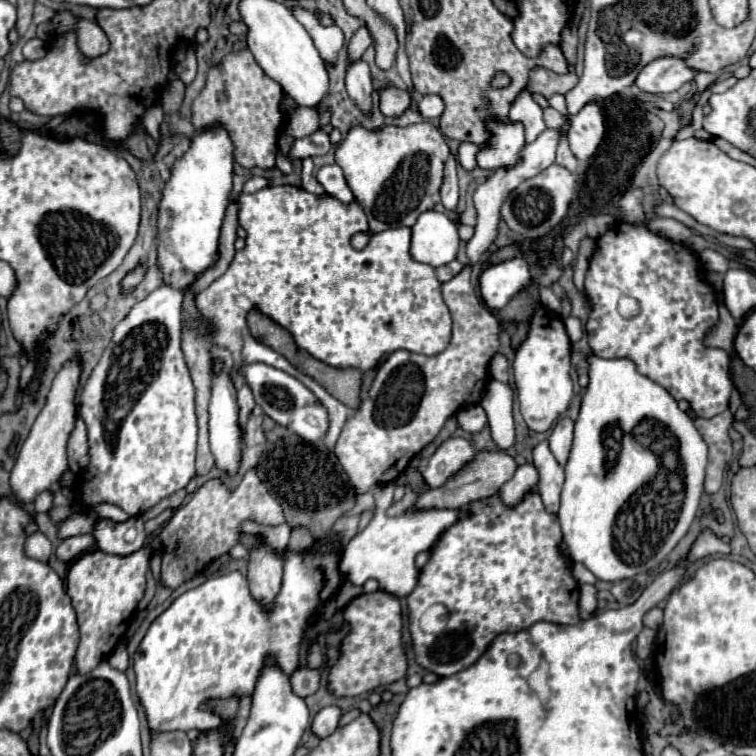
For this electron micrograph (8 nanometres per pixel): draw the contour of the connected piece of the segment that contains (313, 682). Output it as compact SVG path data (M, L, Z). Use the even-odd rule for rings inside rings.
M300 668L290 678L290 684L294 688L294 694L298 694L300 698L306 698L306 696L310 696L310 694L314 694L318 690L320 672L312 670L312 668Z

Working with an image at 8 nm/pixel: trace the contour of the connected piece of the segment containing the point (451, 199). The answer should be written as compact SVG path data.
M450 156L446 162L446 170L444 170L444 184L442 184L442 204L446 210L456 210L458 206L458 161Z

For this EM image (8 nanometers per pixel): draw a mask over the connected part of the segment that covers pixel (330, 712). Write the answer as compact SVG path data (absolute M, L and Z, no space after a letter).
M324 706L312 720L312 732L318 738L330 736L338 728L340 716L342 716L342 708L340 706Z

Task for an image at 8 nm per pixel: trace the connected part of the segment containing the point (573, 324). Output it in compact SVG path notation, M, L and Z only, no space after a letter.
M568 316L566 320L564 320L564 324L566 324L566 332L568 332L568 336L570 336L570 340L572 340L572 344L576 344L580 338L582 338L582 322L578 320L578 318L574 318L574 316Z

